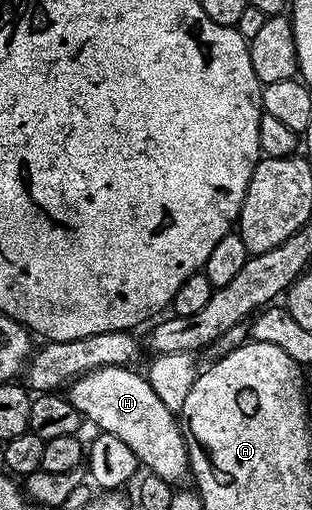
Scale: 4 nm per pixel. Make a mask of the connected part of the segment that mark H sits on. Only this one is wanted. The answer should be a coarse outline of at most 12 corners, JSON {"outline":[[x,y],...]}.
{"outline":[[88,370],[72,405],[179,483],[189,442],[147,376]]}

